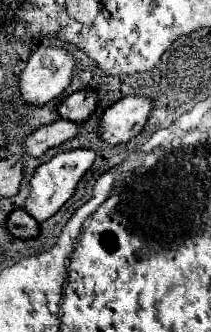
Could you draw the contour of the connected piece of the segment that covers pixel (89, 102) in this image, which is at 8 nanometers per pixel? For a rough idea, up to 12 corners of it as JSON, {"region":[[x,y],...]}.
{"region":[[80,90],[60,98],[60,118],[82,124],[98,94]]}

